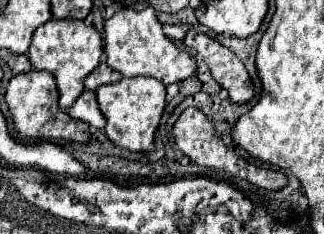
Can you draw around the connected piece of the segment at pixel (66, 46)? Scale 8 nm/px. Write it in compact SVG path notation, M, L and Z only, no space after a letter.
M47 21L35 29L29 45L29 61L33 69L51 71L59 89L59 107L67 111L73 101L83 93L83 79L99 65L101 57L101 35L95 27L85 25L83 21Z

